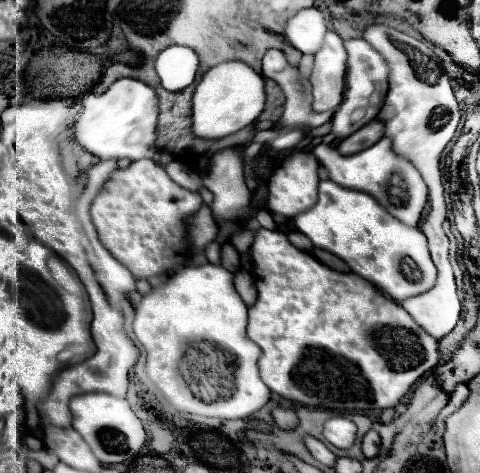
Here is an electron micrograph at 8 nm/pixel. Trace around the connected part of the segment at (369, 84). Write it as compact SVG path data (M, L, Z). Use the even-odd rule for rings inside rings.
M363 38L347 40L345 50L349 54L349 60L347 60L347 90L343 92L341 106L337 108L331 119L331 126L333 126L331 132L337 138L345 138L345 136L353 134L355 130L359 130L361 126L365 126L367 122L373 120L377 116L379 108L385 104L385 94L387 94L387 88L389 88L389 84L387 84L387 76L389 76L387 62L383 60L383 56L375 48L371 48L371 44L367 44L367 40L363 40Z

